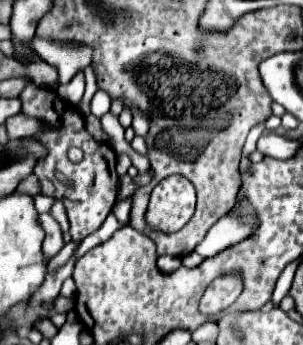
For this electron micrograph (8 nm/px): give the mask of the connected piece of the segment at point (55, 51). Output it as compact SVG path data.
M32 39L30 47L36 51L38 57L42 57L48 65L58 69L60 83L68 83L76 75L76 71L82 67L88 67L92 62L92 48L80 47L78 51L74 49L62 49L58 45L52 45L44 39Z

